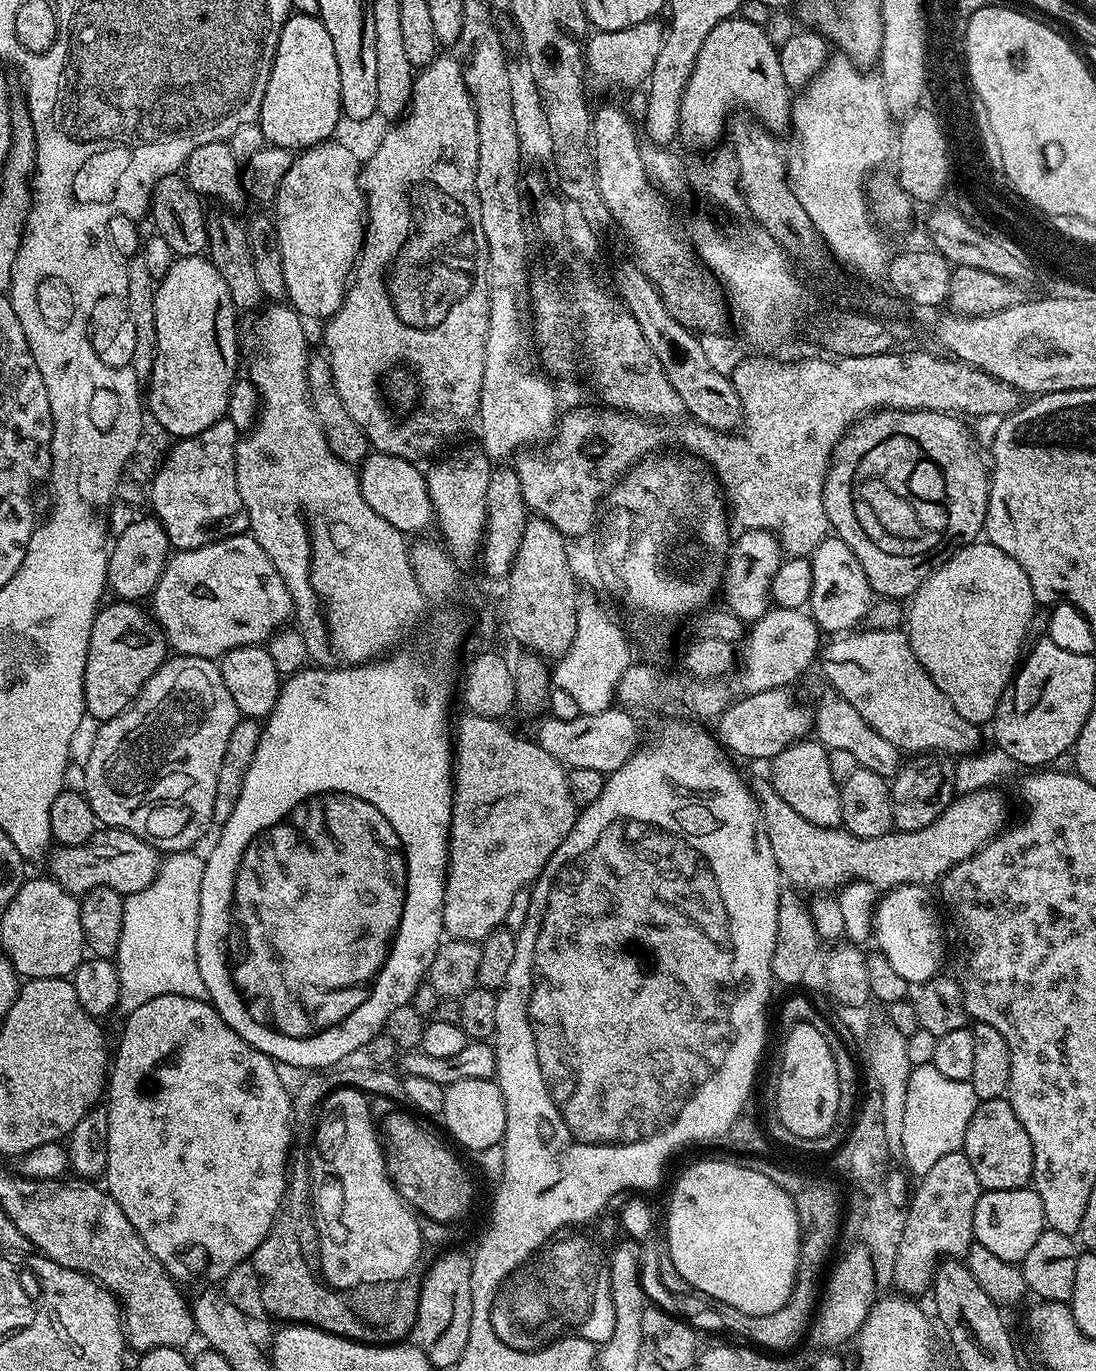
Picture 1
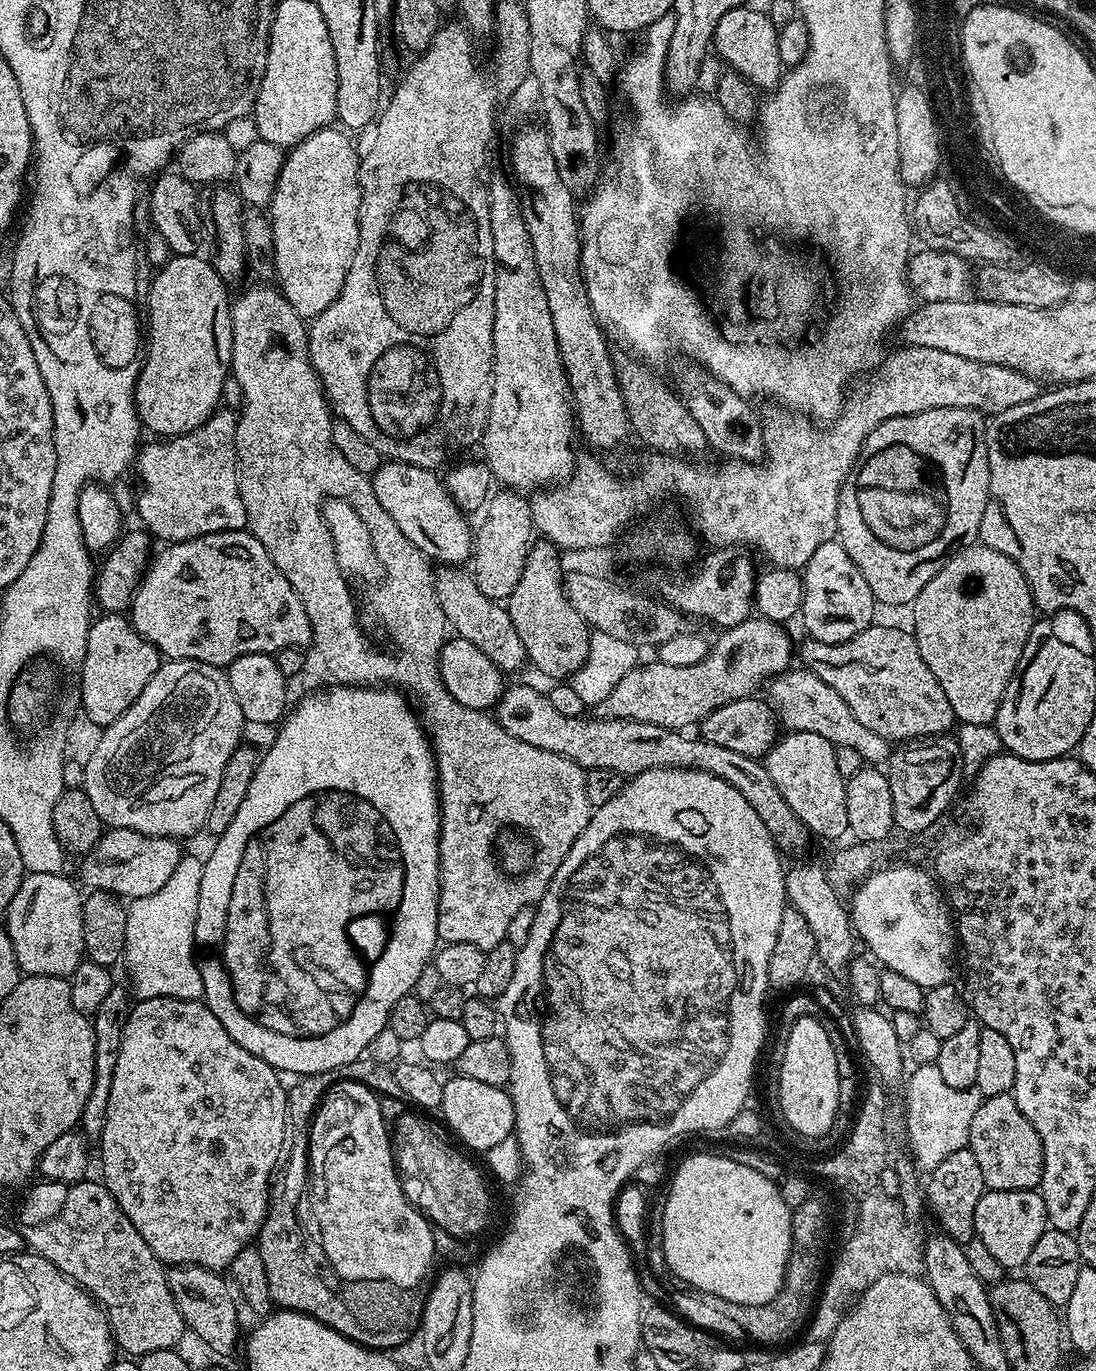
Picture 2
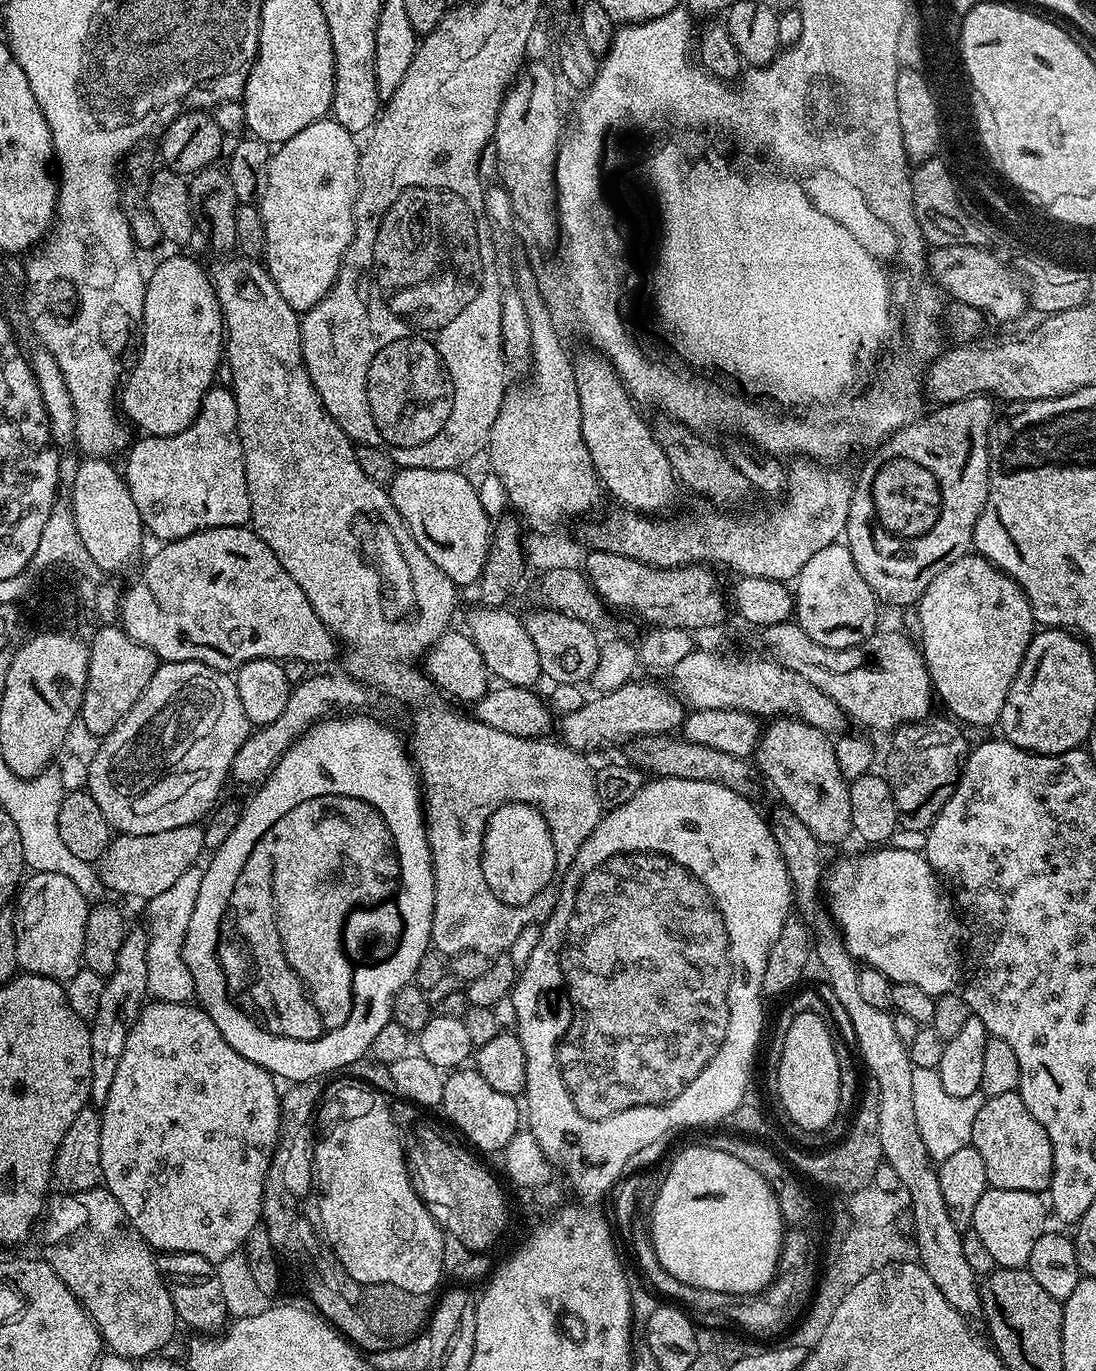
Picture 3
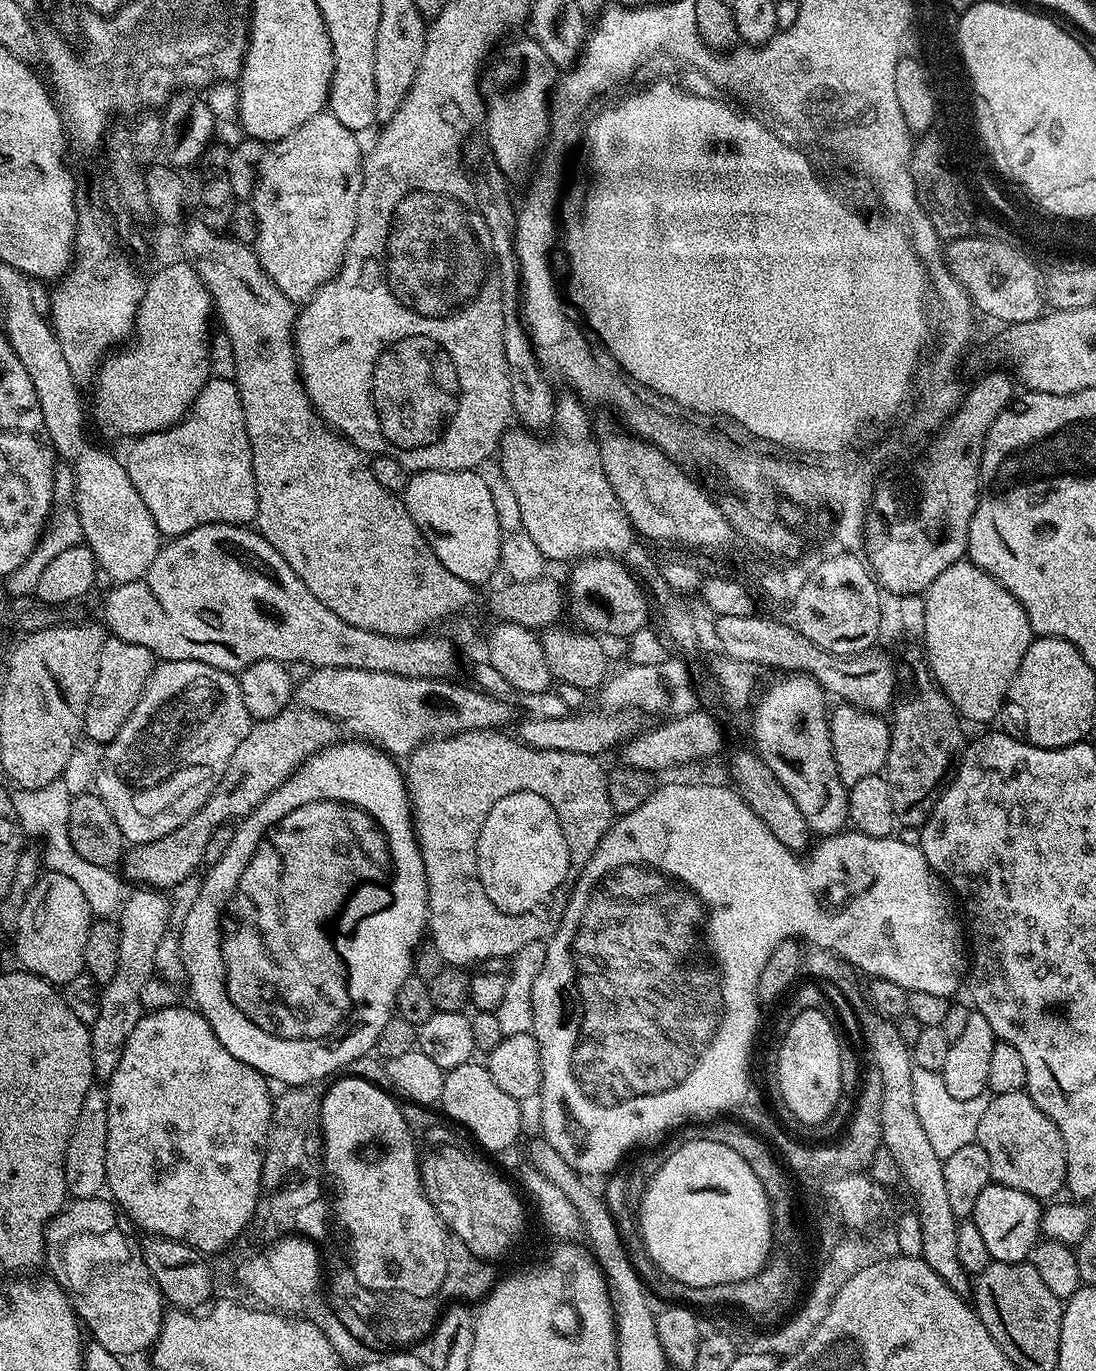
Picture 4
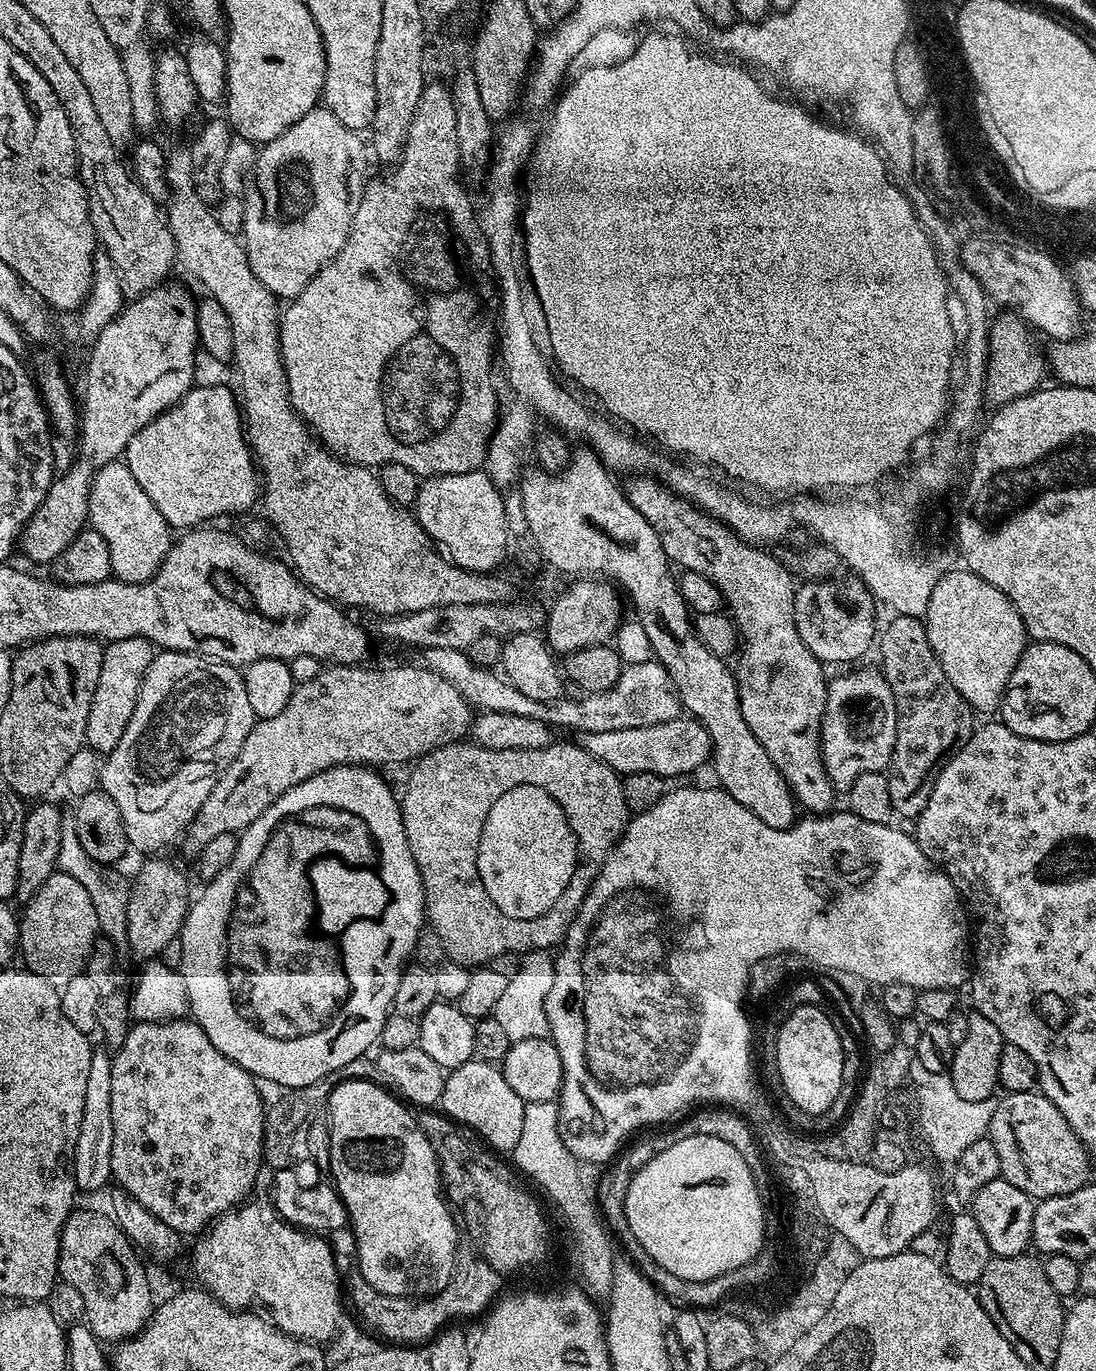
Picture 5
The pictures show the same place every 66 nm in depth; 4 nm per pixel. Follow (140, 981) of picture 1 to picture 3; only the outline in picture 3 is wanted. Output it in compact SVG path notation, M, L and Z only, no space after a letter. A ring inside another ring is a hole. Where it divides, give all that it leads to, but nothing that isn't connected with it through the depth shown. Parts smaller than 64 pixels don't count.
M203 867L188 868L168 890L147 901L146 982L148 983L147 995L152 1000L186 1004L196 995L194 978L184 961L184 939L186 930L190 926L190 914L194 914L194 902L198 902L198 889L202 886L203 877Z

